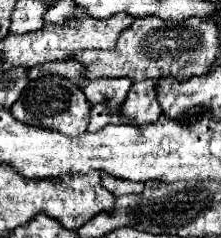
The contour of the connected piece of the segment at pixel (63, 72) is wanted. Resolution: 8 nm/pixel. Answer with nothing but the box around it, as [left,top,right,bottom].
[29,60,85,88]

